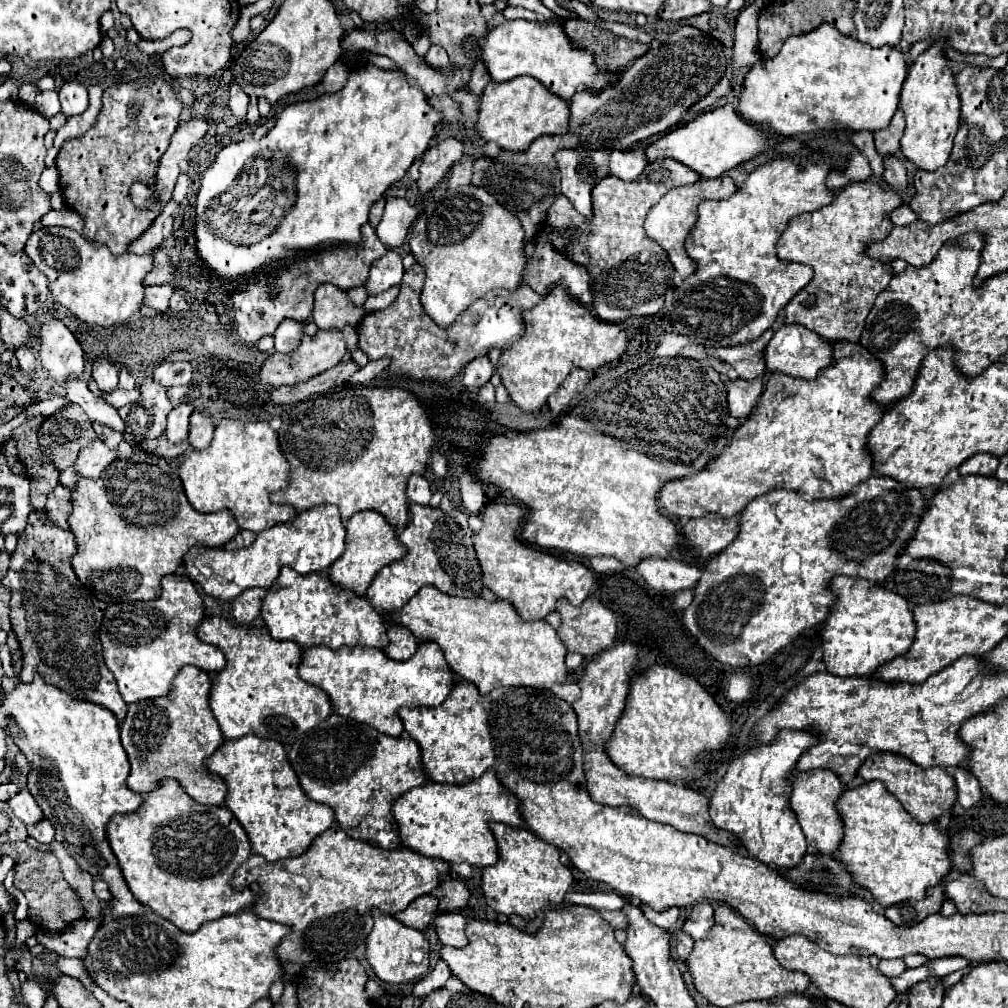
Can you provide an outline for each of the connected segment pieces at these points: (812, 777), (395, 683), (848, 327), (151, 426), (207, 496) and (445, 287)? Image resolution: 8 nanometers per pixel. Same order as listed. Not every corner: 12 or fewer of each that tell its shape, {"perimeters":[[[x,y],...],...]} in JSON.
{"perimeters":[[[826,769],[792,777],[798,823],[822,853],[844,839],[844,785]],[[310,647],[298,673],[338,715],[400,737],[400,707],[456,682],[442,649]],[[874,181],[790,221],[776,253],[812,265],[786,305],[830,343],[860,341],[894,277],[872,259],[902,197]],[[140,385],[142,401],[118,409],[124,441],[164,435],[172,409],[166,387]],[[222,419],[180,465],[200,513],[230,509],[262,531],[298,511],[290,481],[266,421]],[[484,187],[446,189],[408,245],[422,307],[448,327],[516,291],[524,229]]]}

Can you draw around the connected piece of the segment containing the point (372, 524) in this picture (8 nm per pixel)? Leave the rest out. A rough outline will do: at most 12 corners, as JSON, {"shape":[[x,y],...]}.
{"shape":[[378,511],[346,523],[338,585],[366,593],[380,567],[408,553]]}

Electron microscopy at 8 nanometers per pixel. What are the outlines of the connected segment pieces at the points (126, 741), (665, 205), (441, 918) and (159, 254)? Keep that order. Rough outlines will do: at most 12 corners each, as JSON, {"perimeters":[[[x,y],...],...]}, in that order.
{"perimeters":[[[184,667],[166,697],[128,705],[130,789],[176,779],[202,805],[228,787],[208,773],[224,735],[212,677]],[[730,177],[670,189],[650,211],[646,233],[666,251],[682,279],[698,263],[684,241],[698,221],[698,203],[728,199]],[[440,913],[434,921],[444,945],[464,947],[466,919],[460,913]],[[162,249],[154,253],[152,271],[144,285],[170,281],[168,255]]]}

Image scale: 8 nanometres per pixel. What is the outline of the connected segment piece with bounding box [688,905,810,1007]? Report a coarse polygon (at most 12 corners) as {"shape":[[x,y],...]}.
{"shape":[[728,905],[688,967],[716,1007],[804,993],[766,935]]}

